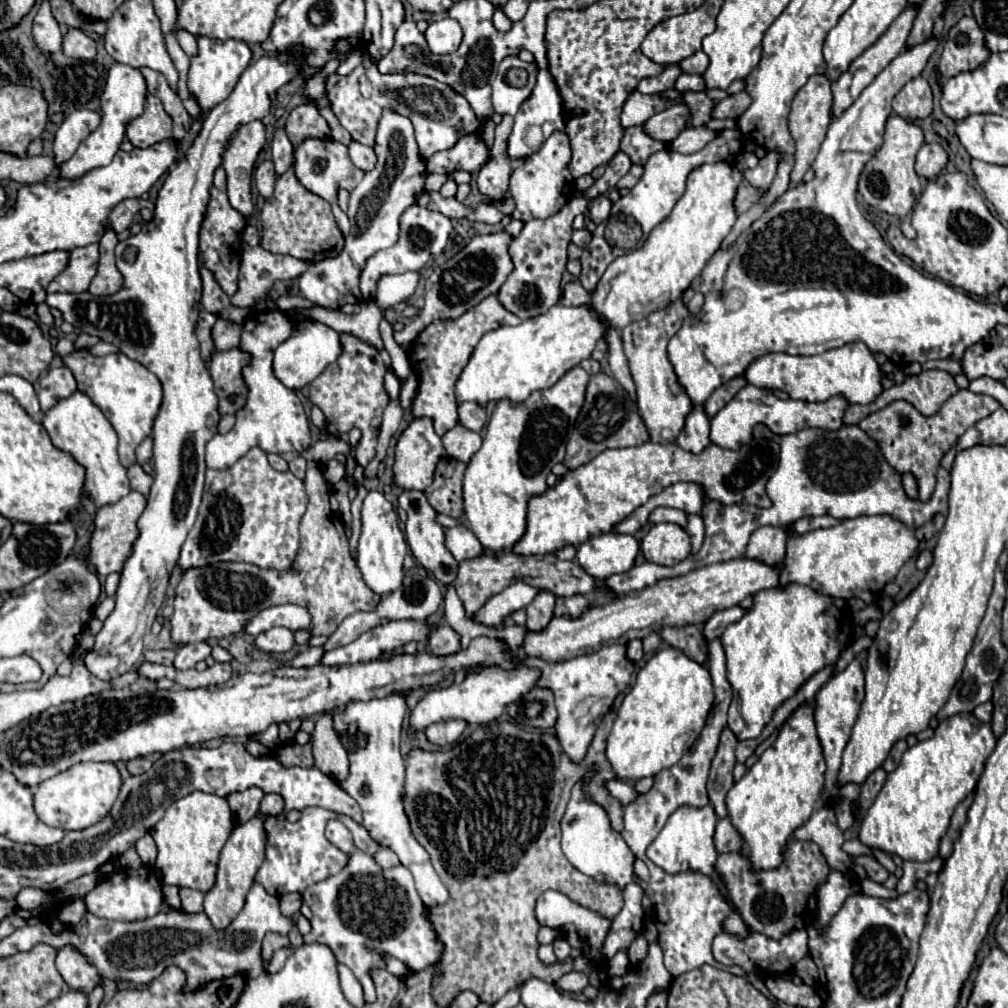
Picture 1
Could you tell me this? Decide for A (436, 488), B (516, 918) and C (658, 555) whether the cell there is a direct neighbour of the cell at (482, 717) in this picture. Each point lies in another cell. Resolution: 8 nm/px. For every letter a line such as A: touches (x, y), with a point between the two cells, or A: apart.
A: apart
B: touches (488, 723)
C: apart

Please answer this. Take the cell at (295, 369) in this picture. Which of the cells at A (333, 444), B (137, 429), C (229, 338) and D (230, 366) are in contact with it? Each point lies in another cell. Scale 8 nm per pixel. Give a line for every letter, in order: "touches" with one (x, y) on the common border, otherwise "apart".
A: apart
B: apart
C: apart
D: apart

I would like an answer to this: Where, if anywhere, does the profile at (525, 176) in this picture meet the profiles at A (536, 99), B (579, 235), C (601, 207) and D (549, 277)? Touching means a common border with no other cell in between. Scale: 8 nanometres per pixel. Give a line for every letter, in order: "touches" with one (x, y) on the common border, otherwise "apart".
A: touches (554, 132)
B: apart
C: apart
D: touches (552, 214)

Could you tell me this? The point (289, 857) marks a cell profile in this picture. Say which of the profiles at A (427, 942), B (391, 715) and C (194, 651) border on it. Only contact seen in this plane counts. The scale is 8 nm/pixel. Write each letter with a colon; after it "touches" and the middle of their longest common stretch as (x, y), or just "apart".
A: touches (337, 873)
B: touches (370, 836)
C: apart

